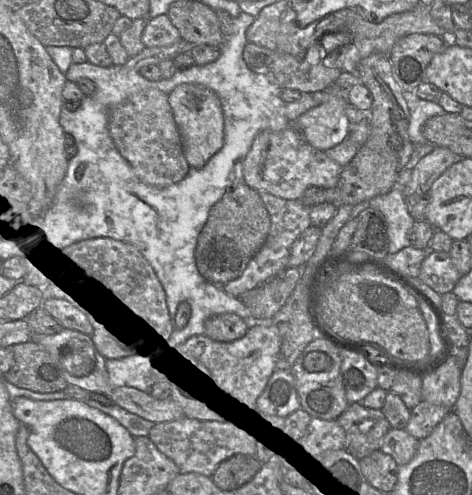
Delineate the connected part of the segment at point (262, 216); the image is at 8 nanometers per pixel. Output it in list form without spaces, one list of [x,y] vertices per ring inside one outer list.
[[[244,181],[228,188],[222,198],[210,208],[206,223],[198,235],[195,262],[201,276],[208,282],[222,287],[229,281],[238,278],[265,243],[270,225],[270,215],[257,190],[248,186]]]

